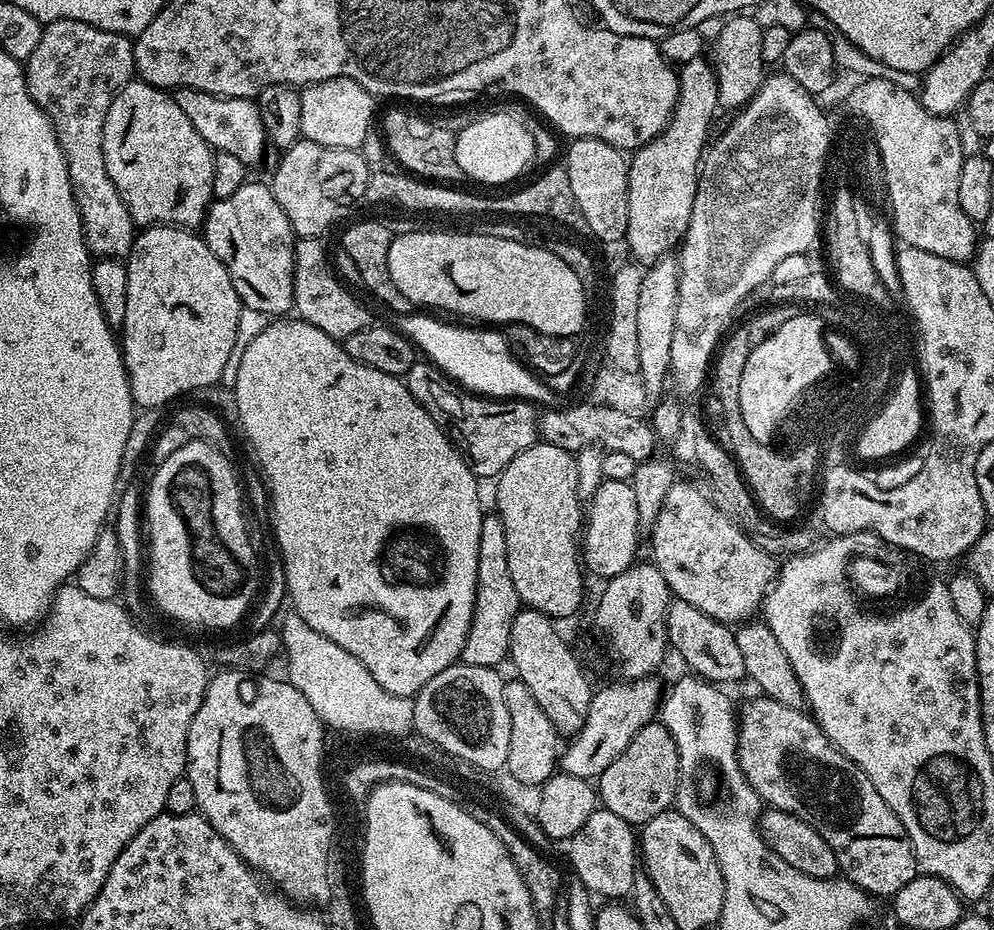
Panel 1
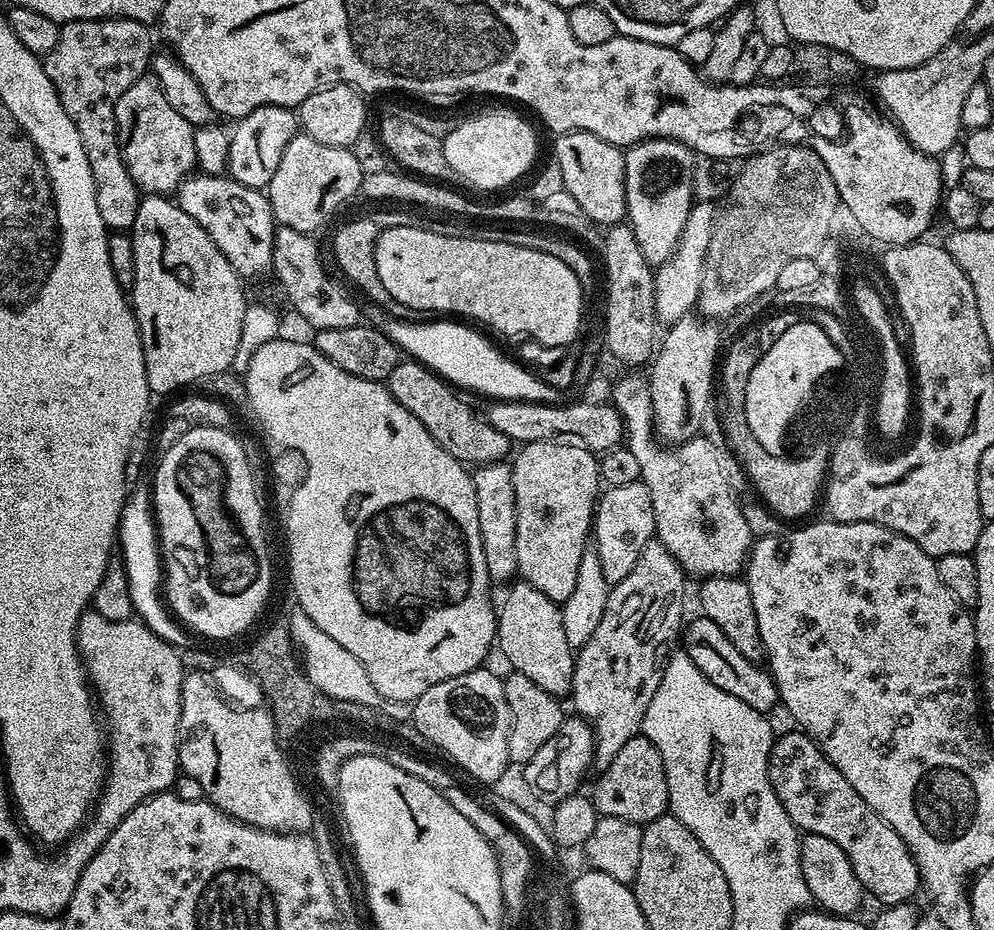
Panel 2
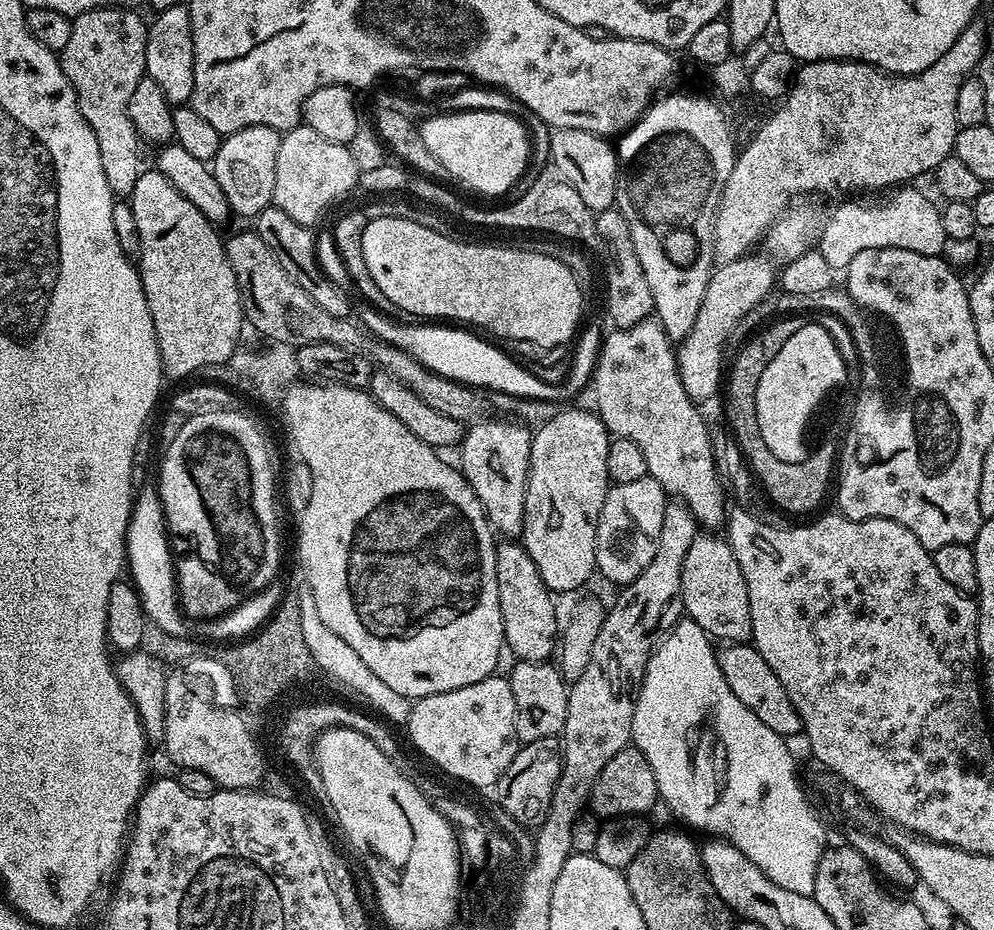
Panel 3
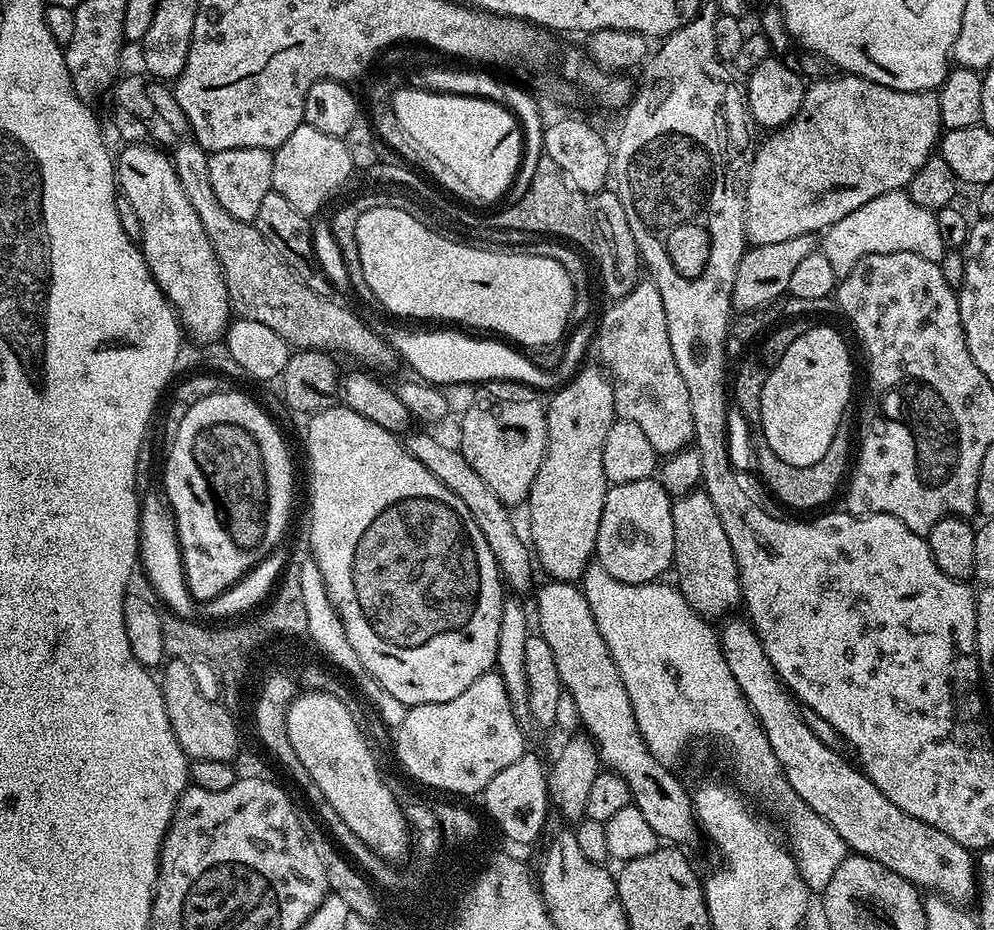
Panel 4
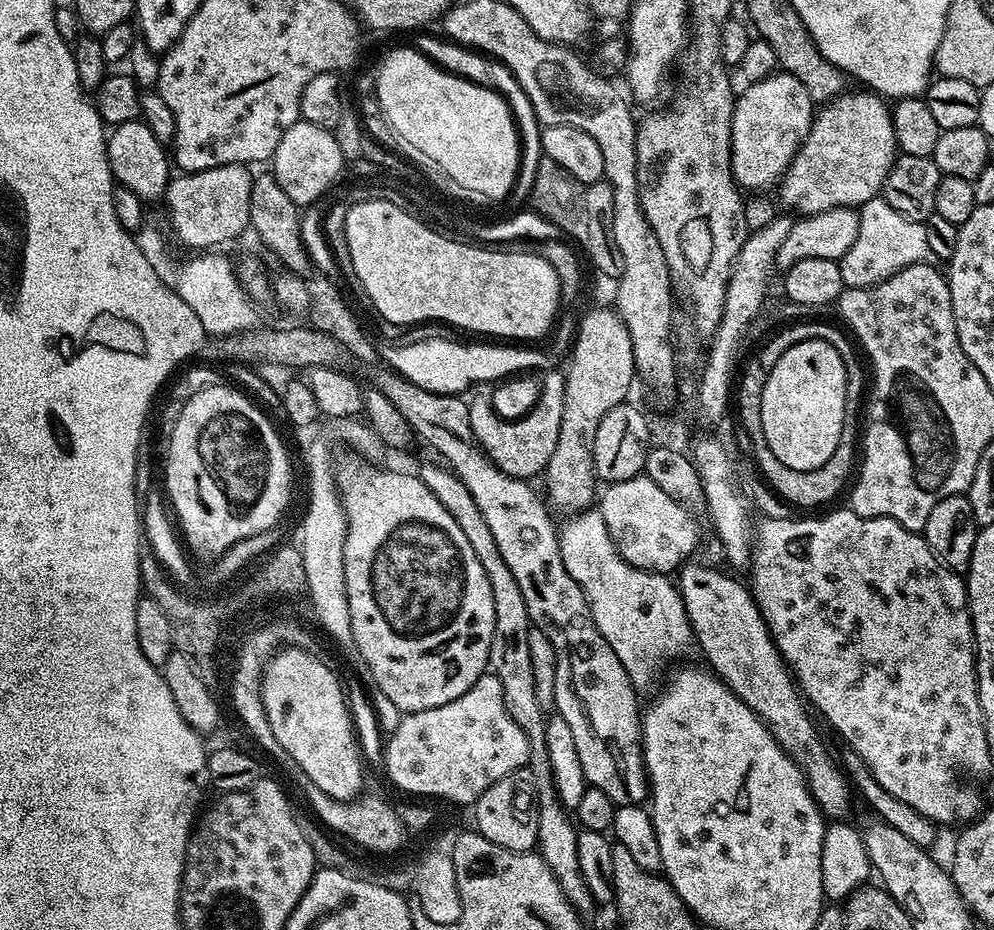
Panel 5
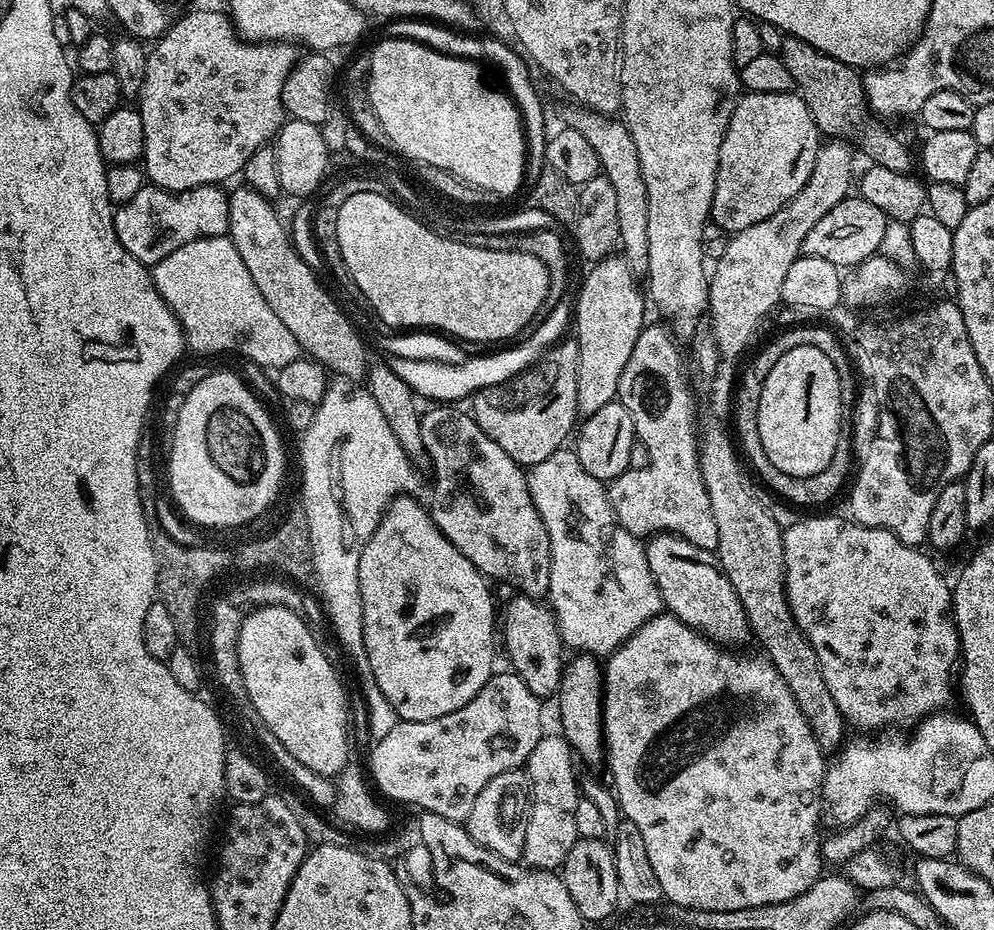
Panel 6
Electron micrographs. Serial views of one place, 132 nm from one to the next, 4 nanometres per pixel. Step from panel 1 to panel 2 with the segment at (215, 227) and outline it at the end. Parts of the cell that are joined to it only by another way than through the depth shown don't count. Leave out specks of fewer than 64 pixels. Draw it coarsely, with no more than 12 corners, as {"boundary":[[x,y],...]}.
{"boundary":[[193,174],[174,199],[241,278],[271,269],[261,189]]}

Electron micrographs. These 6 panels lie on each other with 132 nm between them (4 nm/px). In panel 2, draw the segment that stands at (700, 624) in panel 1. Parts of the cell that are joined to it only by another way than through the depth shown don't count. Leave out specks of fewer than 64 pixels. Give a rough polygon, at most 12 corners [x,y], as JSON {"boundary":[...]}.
{"boundary":[[714,622],[685,627],[689,658],[726,694],[768,714],[776,683]]}

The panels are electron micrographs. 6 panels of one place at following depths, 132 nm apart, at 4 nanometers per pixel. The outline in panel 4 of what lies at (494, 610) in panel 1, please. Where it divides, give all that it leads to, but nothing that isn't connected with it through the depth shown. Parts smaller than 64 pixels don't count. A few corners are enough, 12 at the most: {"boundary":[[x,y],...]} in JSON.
{"boundary":[[543,403],[467,405],[461,454],[523,505],[544,461]]}

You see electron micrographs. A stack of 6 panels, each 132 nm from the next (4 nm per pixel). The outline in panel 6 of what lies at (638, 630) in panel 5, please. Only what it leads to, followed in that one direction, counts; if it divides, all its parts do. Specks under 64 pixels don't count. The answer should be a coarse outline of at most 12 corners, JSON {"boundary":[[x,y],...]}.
{"boundary":[[527,469],[569,649],[611,654],[664,599],[605,481]]}

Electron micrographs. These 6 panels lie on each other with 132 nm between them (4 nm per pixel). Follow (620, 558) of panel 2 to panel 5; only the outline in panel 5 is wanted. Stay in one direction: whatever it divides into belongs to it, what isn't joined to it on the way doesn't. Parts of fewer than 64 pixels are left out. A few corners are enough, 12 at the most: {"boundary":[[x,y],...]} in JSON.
{"boundary":[[643,474],[607,485],[598,511],[632,568],[675,573],[695,515]]}

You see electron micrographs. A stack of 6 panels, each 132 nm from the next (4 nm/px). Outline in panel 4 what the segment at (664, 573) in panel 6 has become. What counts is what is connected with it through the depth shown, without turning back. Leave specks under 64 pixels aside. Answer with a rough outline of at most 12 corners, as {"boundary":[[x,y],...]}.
{"boundary":[[751,623],[726,666],[786,782],[855,855],[967,905],[973,853],[810,734]]}

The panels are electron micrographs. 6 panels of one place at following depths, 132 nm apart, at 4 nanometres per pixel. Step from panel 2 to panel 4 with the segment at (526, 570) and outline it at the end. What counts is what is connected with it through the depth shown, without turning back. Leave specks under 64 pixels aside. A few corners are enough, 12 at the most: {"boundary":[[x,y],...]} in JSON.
{"boundary":[[605,369],[547,401],[548,445],[526,501],[553,580],[593,563],[602,446],[617,419]]}

